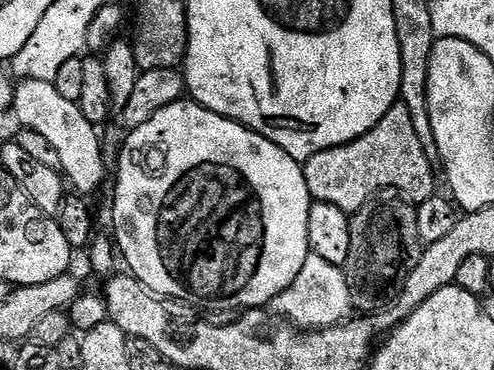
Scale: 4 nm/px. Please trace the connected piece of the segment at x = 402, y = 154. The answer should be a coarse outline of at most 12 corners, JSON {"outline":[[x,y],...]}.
{"outline":[[400,100],[354,142],[303,162],[310,199],[350,216],[369,198],[431,194]]}

